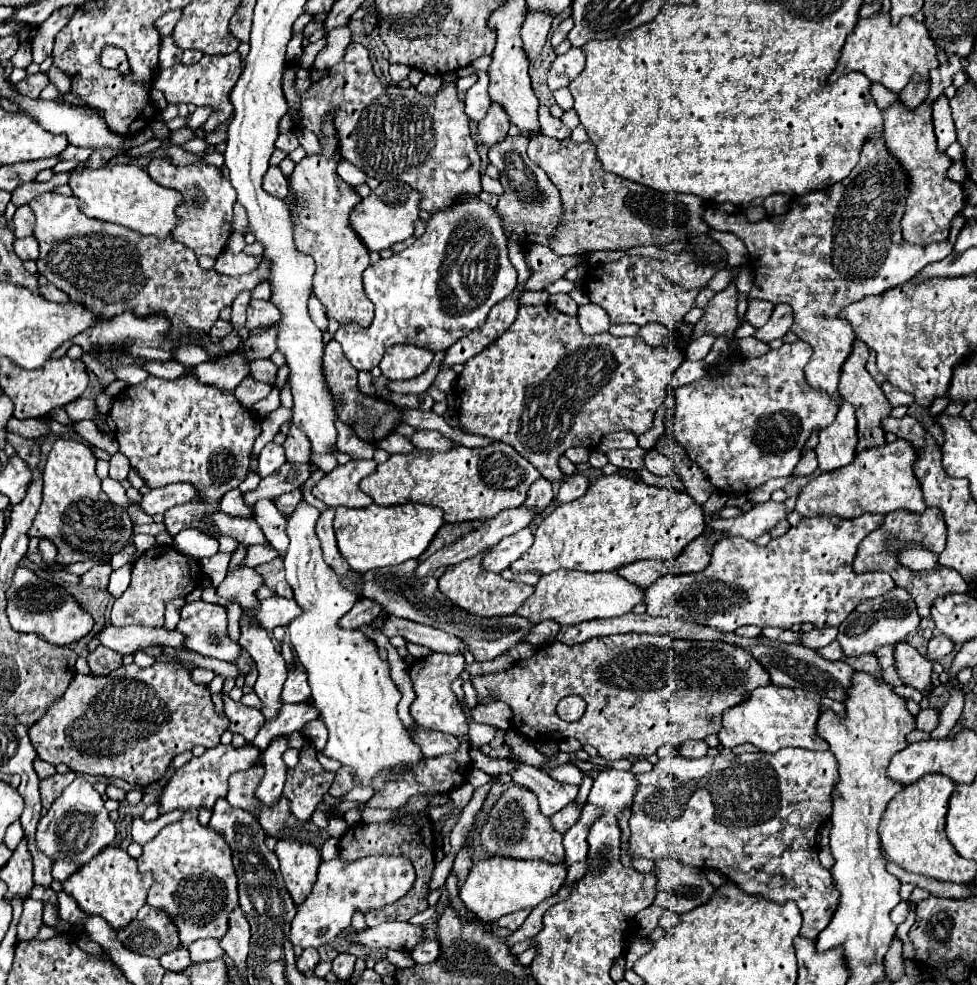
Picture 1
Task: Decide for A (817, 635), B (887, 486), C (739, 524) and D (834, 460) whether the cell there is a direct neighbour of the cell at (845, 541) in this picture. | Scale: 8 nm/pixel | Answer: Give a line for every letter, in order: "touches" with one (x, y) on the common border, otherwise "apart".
A: touches (825, 626)
B: touches (845, 517)
C: touches (740, 537)
D: apart

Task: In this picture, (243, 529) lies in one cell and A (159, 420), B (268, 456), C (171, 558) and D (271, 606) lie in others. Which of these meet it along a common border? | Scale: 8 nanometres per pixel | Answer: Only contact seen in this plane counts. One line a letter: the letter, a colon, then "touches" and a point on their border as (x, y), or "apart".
A: touches (211, 524)
B: apart
C: apart
D: apart

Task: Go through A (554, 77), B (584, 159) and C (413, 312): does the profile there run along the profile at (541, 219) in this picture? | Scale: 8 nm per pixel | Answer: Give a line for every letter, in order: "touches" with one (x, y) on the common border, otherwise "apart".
A: apart
B: touches (551, 183)
C: touches (501, 221)

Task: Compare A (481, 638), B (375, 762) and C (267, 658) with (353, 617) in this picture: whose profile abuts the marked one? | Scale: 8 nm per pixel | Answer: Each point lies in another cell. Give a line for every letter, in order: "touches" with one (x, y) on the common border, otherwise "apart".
A: touches (374, 601)
B: touches (346, 613)
C: apart

